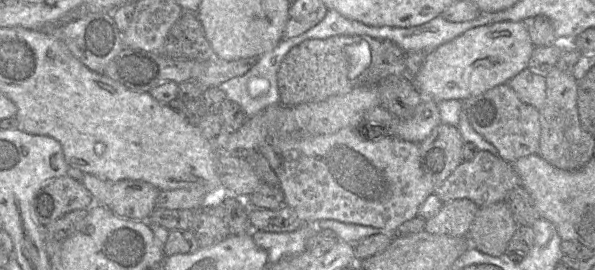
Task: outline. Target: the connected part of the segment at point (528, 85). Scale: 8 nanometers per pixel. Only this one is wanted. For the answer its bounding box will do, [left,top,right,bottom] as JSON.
[507,69,546,110]

